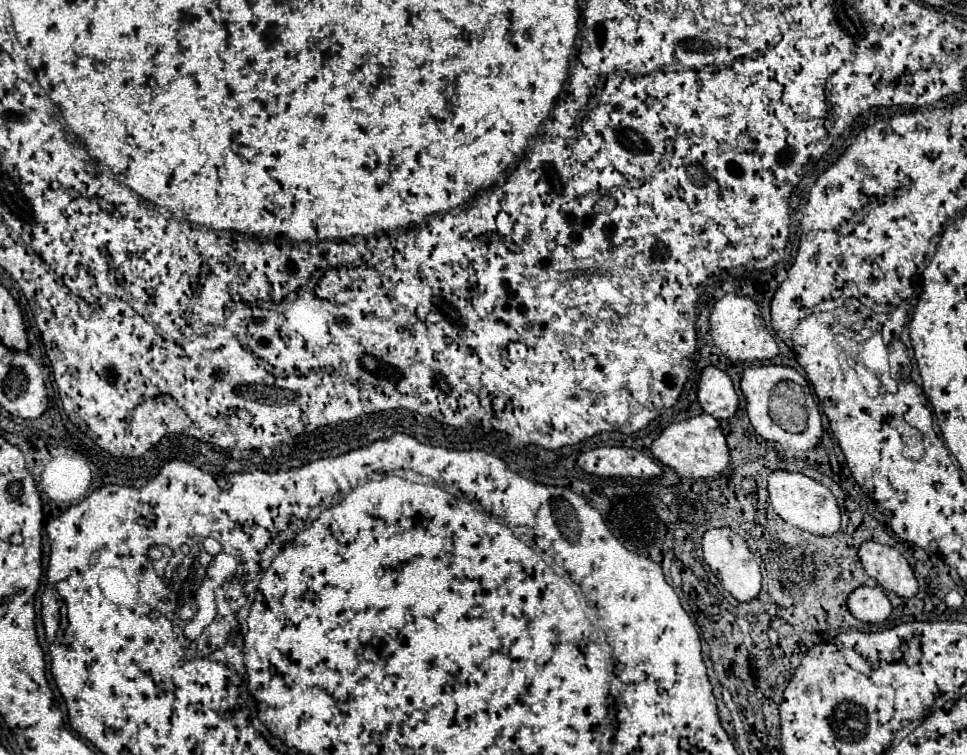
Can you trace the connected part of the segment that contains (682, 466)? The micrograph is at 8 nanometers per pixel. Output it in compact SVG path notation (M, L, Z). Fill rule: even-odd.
M698 414L694 418L676 422L668 426L652 444L652 454L664 466L676 470L686 478L710 478L720 474L730 464L730 454L726 446L726 438L716 418L710 414Z

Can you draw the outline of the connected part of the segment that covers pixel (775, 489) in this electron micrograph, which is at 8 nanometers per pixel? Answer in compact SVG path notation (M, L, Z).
M776 470L770 474L768 492L770 492L770 504L774 512L784 522L812 534L822 534L822 536L830 536L840 528L840 508L836 504L836 498L824 484L808 478L806 474Z

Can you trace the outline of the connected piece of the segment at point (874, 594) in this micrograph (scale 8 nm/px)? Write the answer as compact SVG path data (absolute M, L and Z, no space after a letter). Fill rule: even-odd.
M860 586L848 596L848 610L864 622L884 622L890 612L890 600L884 594L882 588L870 588L870 586Z

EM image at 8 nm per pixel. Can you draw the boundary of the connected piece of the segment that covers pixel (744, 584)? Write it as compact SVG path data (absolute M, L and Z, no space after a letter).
M712 528L702 536L702 550L704 550L704 562L710 566L712 574L720 580L720 584L738 600L748 602L760 592L760 566L756 564L748 544L730 528Z

